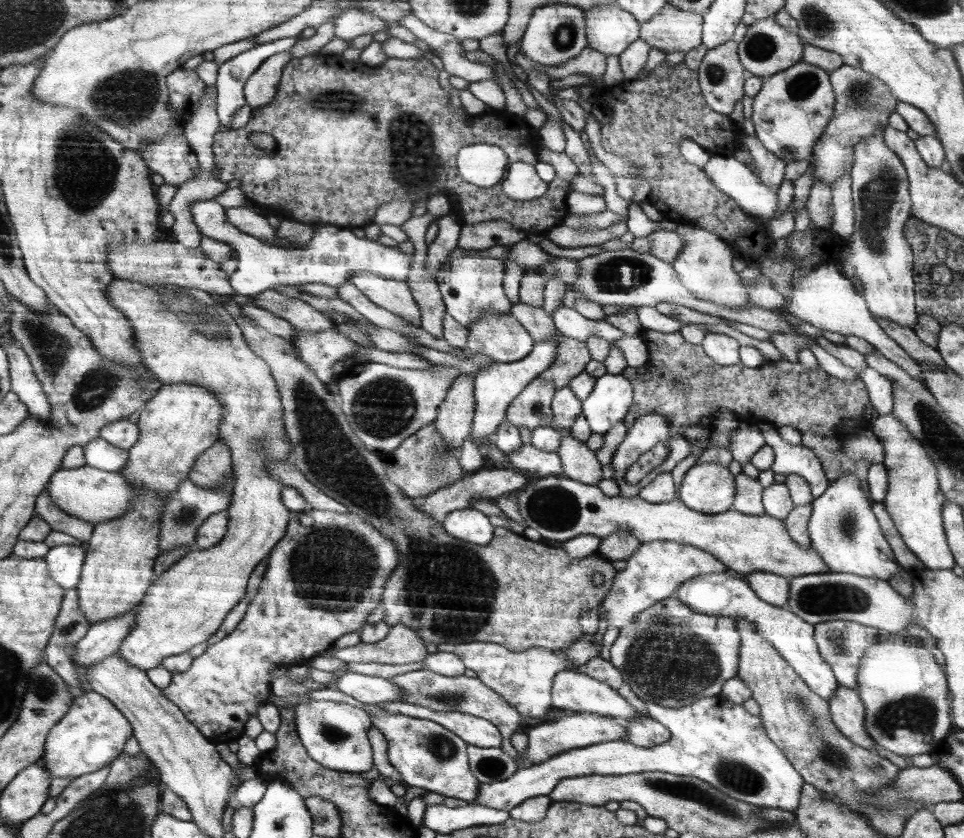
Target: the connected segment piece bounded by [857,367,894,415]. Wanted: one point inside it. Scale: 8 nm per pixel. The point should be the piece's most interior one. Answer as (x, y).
(880, 389)

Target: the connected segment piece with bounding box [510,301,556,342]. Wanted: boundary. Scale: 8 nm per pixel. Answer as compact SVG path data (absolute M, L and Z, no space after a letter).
M519 301L513 304L510 315L526 328L535 342L538 342L553 337L556 330L553 318L544 311L542 307L530 306Z

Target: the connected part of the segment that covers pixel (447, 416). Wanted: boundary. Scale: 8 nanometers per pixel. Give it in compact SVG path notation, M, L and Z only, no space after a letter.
M460 374L449 387L448 397L434 420L436 430L445 437L453 452L460 450L466 437L471 434L476 403L473 378Z

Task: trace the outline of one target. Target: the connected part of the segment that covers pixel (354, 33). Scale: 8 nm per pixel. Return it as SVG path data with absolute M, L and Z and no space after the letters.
M348 9L334 21L332 35L351 41L360 35L381 32L386 27L386 22L379 16L362 12L360 9Z

